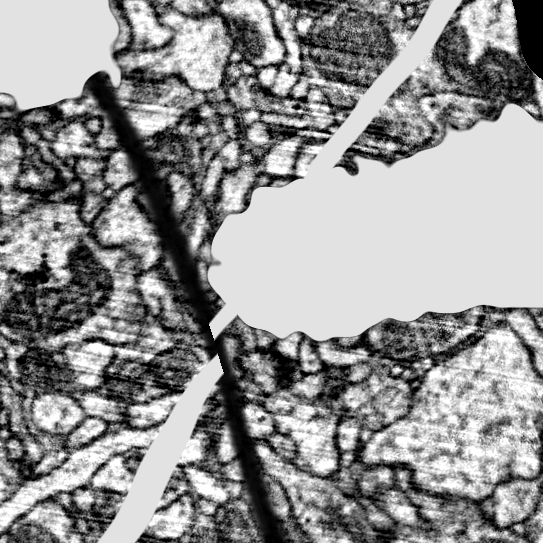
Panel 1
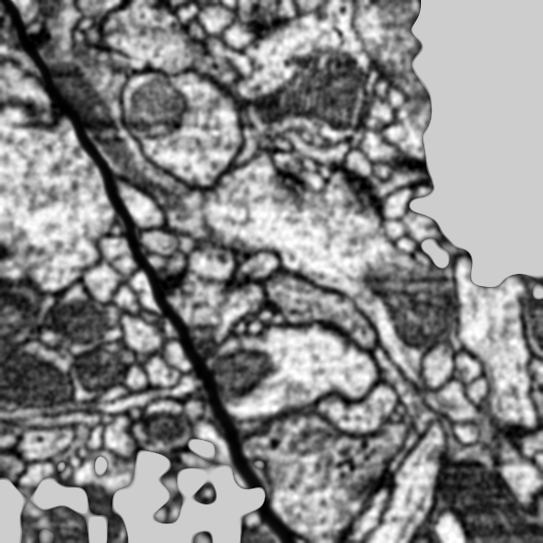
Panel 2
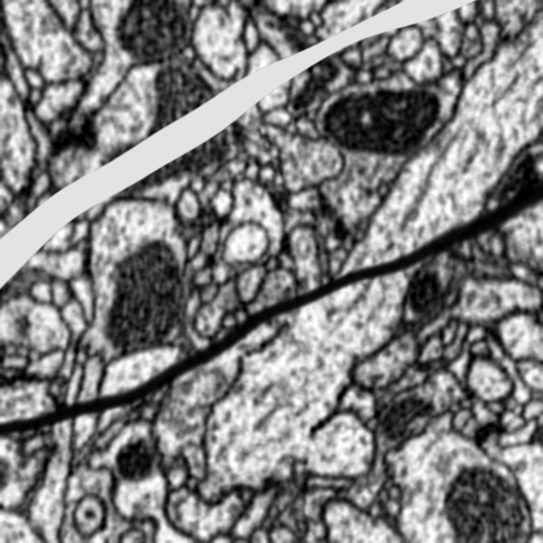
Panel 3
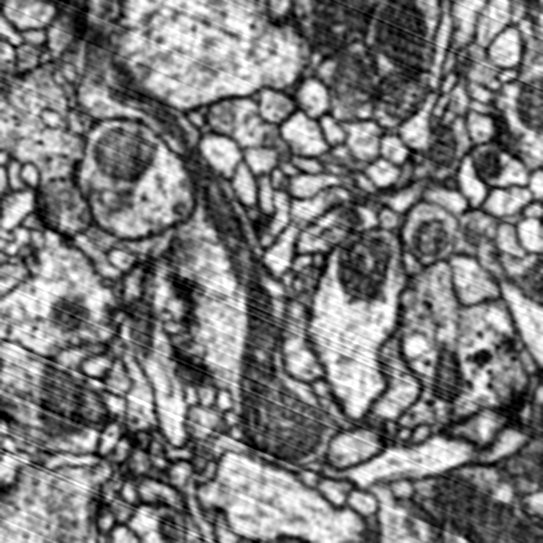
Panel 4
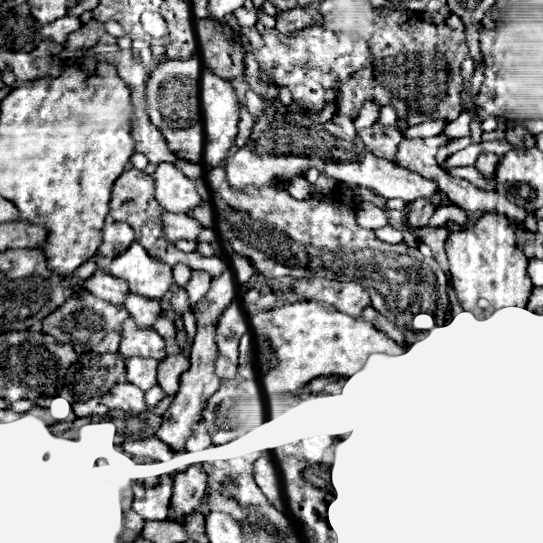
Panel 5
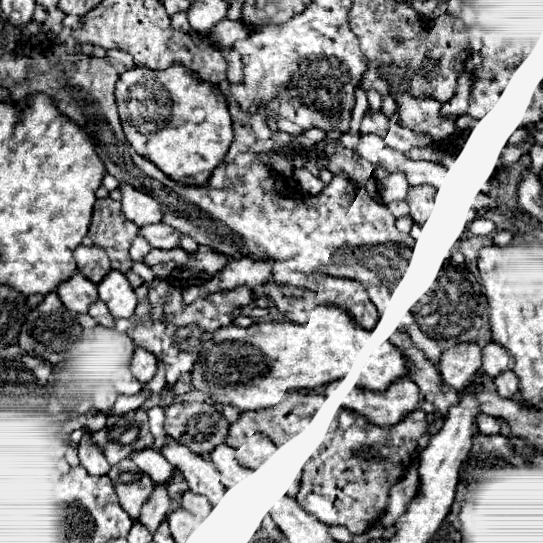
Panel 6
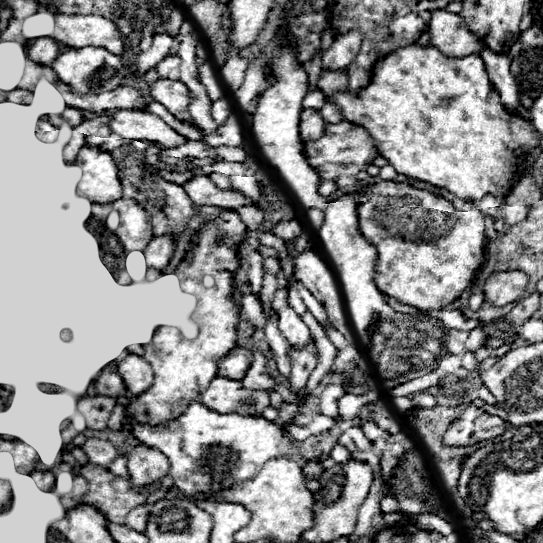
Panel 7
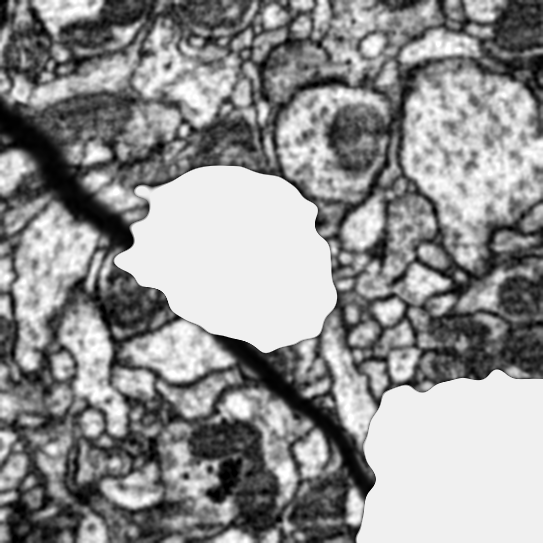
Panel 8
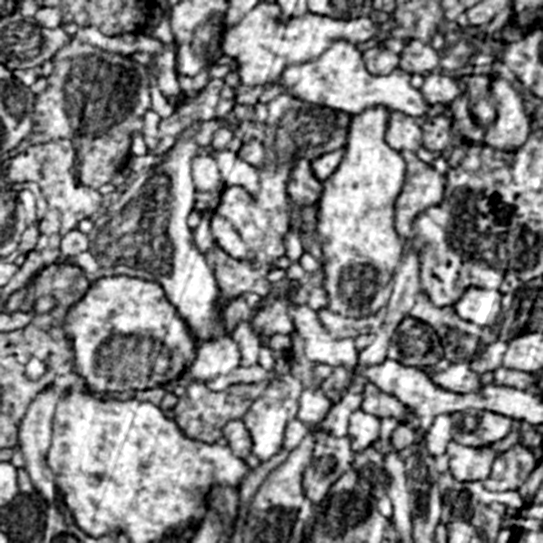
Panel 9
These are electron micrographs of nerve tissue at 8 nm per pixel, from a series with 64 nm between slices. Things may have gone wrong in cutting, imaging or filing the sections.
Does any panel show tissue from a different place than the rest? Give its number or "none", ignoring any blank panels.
3

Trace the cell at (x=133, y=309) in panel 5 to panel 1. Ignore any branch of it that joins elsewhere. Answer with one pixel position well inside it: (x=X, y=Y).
(x=256, y=422)

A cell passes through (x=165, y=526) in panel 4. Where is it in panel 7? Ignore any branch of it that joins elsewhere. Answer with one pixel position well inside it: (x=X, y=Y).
(x=343, y=488)

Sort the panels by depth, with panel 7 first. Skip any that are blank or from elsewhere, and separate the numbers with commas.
7, 1, 9, 8, 5, 4, 6, 2

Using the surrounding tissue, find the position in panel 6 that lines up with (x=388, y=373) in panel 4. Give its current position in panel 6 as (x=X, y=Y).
(x=369, y=393)

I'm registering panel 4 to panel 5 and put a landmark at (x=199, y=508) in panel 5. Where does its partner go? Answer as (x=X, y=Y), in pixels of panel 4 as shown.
(x=514, y=211)

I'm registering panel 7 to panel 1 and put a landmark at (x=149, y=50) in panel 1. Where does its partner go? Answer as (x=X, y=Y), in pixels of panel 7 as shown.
(x=225, y=504)

